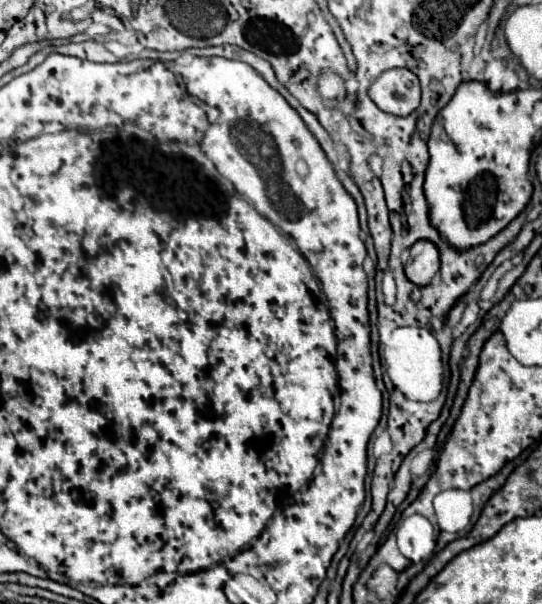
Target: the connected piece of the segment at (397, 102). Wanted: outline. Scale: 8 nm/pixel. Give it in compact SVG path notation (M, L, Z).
M409 69L383 71L369 87L371 101L385 113L405 117L419 107L419 79Z

